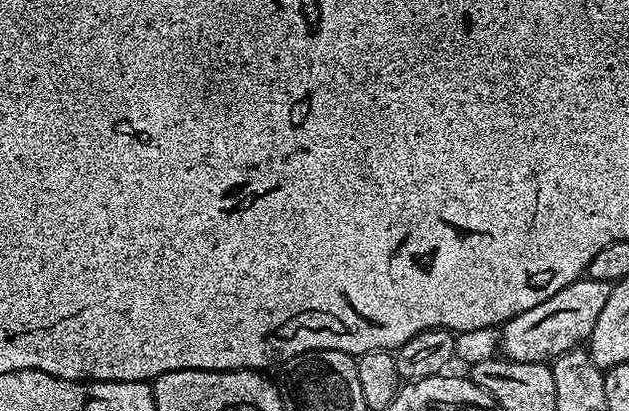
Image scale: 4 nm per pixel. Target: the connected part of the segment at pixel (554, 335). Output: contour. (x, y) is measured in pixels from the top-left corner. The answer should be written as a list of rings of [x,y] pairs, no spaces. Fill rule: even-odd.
[[[589,277],[577,279],[573,284],[561,288],[557,296],[549,296],[537,308],[521,312],[504,322],[499,330],[499,350],[508,362],[546,362],[548,364],[560,358],[565,352],[582,347],[597,324],[597,316],[605,309],[605,300],[609,300],[612,283],[593,280]]]

